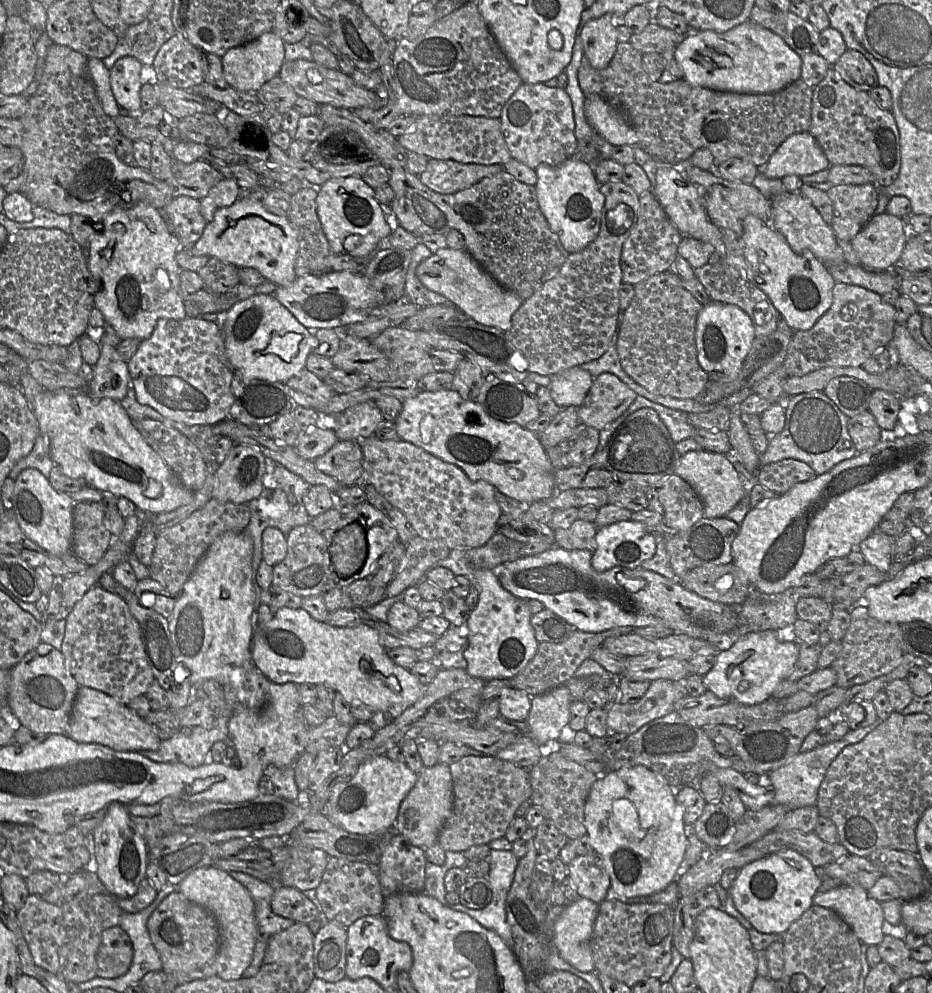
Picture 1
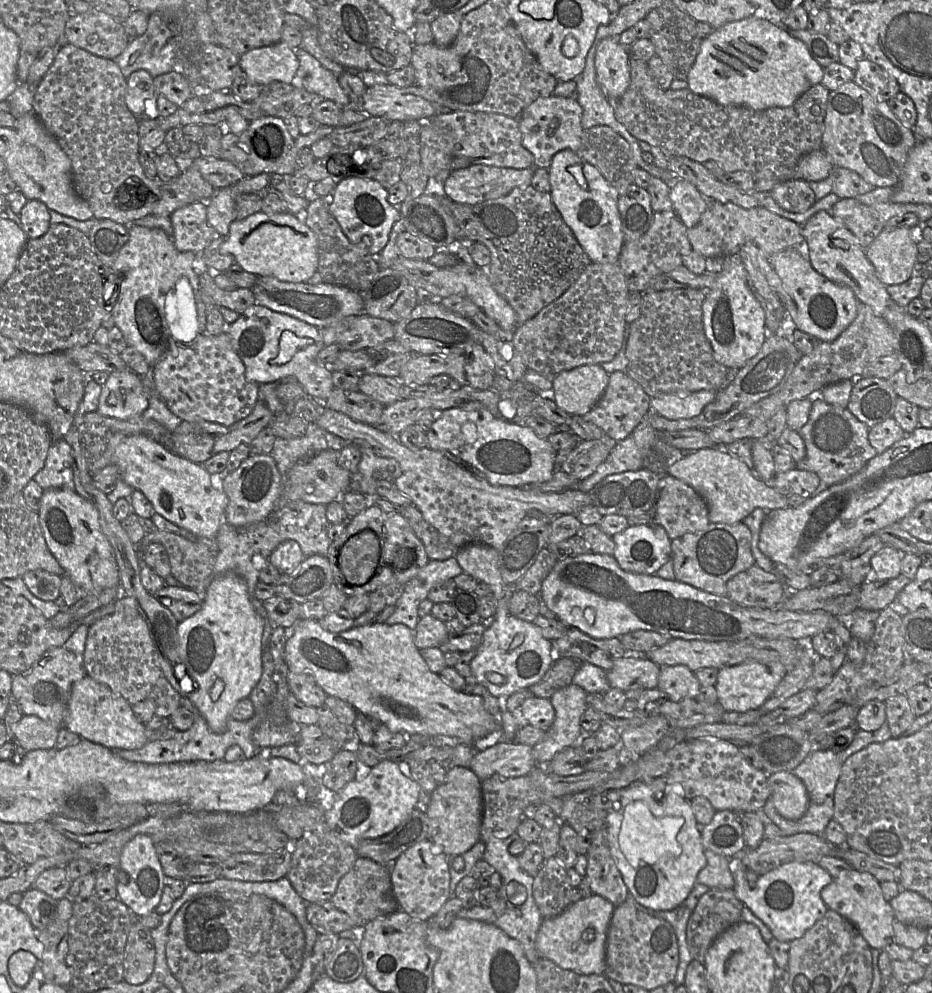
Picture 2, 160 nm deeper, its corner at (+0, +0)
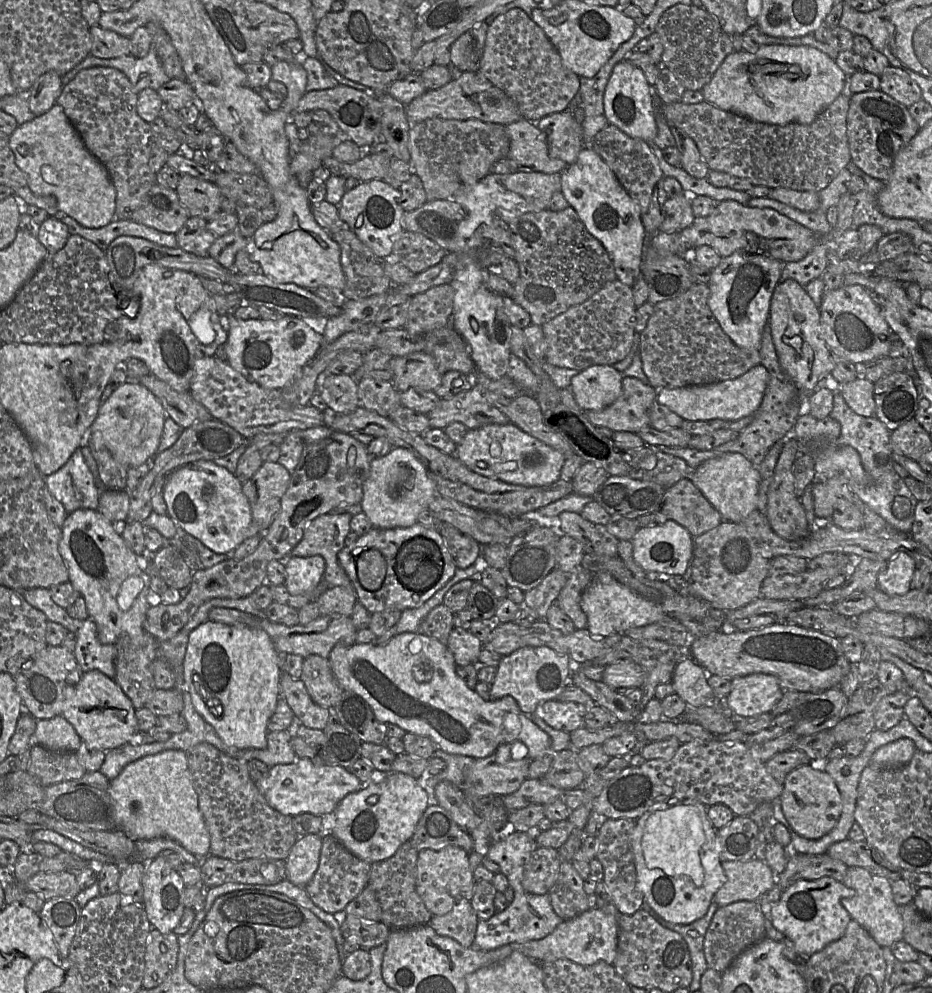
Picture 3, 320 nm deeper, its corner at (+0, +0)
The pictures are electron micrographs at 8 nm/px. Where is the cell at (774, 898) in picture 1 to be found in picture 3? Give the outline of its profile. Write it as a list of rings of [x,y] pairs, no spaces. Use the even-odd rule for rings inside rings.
[[[822,877],[816,880],[800,880],[784,890],[779,901],[771,907],[761,907],[766,919],[794,943],[799,954],[811,956],[845,934],[852,918],[842,906],[841,900],[853,896],[855,891],[842,882]]]

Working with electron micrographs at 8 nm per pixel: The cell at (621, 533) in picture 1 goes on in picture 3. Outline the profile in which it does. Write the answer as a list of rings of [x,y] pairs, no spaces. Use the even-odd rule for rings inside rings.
[[[672,520],[661,525],[639,528],[630,540],[633,559],[646,572],[661,576],[683,576],[693,557],[693,539],[686,528]]]

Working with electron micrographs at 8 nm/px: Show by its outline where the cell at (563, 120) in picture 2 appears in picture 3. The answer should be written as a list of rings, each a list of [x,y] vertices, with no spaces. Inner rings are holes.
[[[569,111],[553,113],[533,123],[545,134],[551,157],[567,165],[576,161],[584,148],[583,129]]]

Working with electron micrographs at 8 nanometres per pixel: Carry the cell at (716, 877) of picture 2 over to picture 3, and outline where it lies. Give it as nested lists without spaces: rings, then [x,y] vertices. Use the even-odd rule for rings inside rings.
[[[756,858],[722,861],[722,867],[727,881],[713,898],[719,907],[738,901],[757,901],[776,884],[777,875],[764,861]]]

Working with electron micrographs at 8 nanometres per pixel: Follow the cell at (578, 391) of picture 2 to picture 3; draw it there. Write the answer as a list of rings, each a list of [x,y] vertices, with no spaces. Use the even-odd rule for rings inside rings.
[[[594,365],[571,379],[570,391],[583,411],[600,411],[622,392],[623,374],[610,365]]]

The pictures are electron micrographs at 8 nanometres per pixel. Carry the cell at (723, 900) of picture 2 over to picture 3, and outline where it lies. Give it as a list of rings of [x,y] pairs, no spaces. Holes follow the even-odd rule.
[[[738,901],[719,907],[704,937],[703,951],[708,968],[721,974],[726,971],[741,953],[766,937],[765,921],[757,901]]]

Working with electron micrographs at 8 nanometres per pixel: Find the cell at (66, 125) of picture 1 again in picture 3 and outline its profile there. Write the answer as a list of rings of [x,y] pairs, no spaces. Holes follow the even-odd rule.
[[[98,66],[80,71],[72,80],[65,83],[57,101],[80,135],[85,147],[106,168],[116,189],[115,219],[121,220],[130,220],[132,213],[144,203],[151,187],[156,183],[155,173],[149,166],[156,134],[151,125],[138,114],[137,96],[131,82],[122,71]]]

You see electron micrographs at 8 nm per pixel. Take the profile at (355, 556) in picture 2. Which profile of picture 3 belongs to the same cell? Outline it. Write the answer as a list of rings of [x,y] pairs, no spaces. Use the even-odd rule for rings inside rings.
[[[375,549],[362,552],[356,559],[357,576],[363,588],[378,590],[385,578],[386,562],[383,555]]]

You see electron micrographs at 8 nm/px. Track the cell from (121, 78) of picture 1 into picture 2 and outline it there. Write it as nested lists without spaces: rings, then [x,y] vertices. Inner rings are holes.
[[[136,70],[127,78],[125,101],[129,110],[140,119],[146,109],[155,109],[155,96],[154,77],[147,70]]]

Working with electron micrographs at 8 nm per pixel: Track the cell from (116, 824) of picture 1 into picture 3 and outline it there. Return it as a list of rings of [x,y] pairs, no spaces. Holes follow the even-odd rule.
[[[162,856],[143,862],[146,868],[142,880],[142,906],[154,928],[163,933],[175,933],[186,908],[187,886]]]

